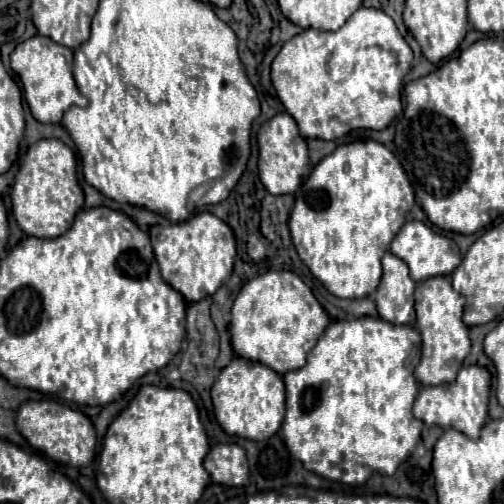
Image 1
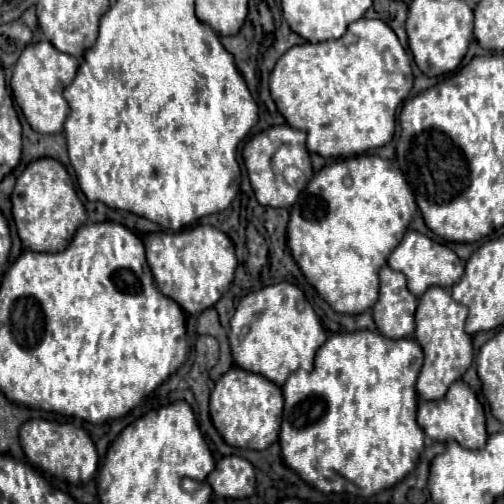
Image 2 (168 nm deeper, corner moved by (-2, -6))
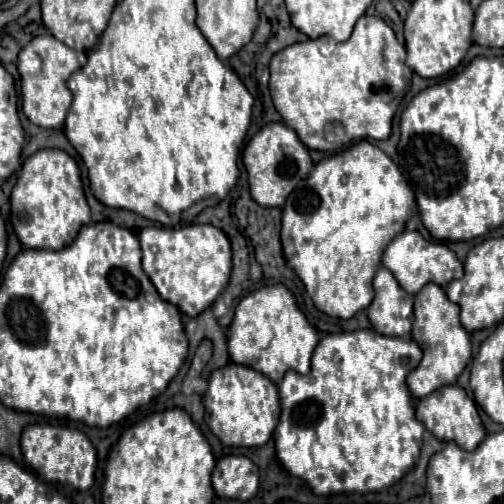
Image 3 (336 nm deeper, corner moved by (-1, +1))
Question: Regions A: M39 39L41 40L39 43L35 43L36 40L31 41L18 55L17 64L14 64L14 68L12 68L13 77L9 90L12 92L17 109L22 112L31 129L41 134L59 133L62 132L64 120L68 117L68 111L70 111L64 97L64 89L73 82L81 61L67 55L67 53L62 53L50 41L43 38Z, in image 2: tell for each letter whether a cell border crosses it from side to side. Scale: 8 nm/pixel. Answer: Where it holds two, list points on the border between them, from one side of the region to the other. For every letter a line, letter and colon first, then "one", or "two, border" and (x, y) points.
A: one

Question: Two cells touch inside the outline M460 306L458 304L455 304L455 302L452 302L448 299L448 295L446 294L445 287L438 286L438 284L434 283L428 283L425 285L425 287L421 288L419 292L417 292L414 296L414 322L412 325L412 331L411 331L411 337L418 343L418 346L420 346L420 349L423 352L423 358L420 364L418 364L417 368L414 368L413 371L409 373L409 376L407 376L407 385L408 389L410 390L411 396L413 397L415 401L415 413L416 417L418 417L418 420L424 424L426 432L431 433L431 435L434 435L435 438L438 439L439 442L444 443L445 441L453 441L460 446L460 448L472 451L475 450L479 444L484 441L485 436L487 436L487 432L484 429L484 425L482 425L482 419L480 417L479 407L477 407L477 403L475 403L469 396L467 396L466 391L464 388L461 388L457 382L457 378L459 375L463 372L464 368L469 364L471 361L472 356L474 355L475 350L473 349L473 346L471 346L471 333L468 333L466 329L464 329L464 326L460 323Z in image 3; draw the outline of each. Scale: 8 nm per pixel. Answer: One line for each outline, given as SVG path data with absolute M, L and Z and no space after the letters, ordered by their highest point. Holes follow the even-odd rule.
M428 283L415 294L411 337L420 346L423 358L406 380L414 401L438 391L442 386L455 384L471 361L475 350L471 346L471 333L460 323L460 310L458 304L448 299L445 287L438 284Z
M458 384L442 386L438 391L415 400L415 413L418 420L424 424L426 432L434 435L439 442L453 441L460 448L472 451L484 441L487 432L482 425L479 407L469 396L464 388Z

